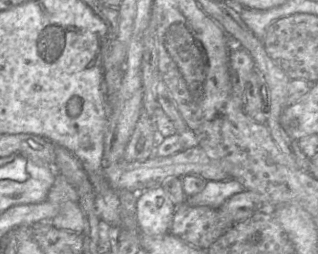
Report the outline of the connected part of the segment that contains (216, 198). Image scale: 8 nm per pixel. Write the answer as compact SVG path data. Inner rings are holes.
M235 179L207 181L201 192L187 198L187 203L191 206L208 206L219 209L231 196L244 190L244 186Z

